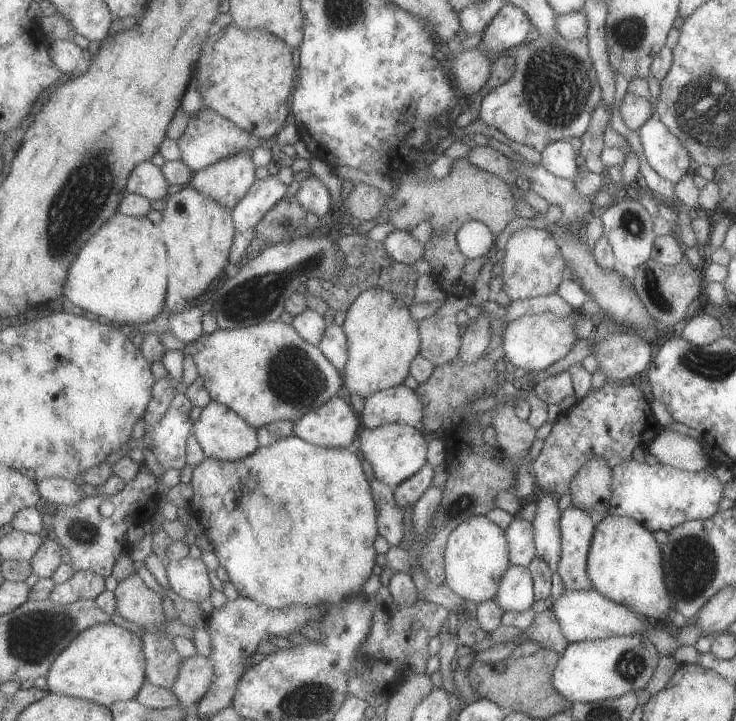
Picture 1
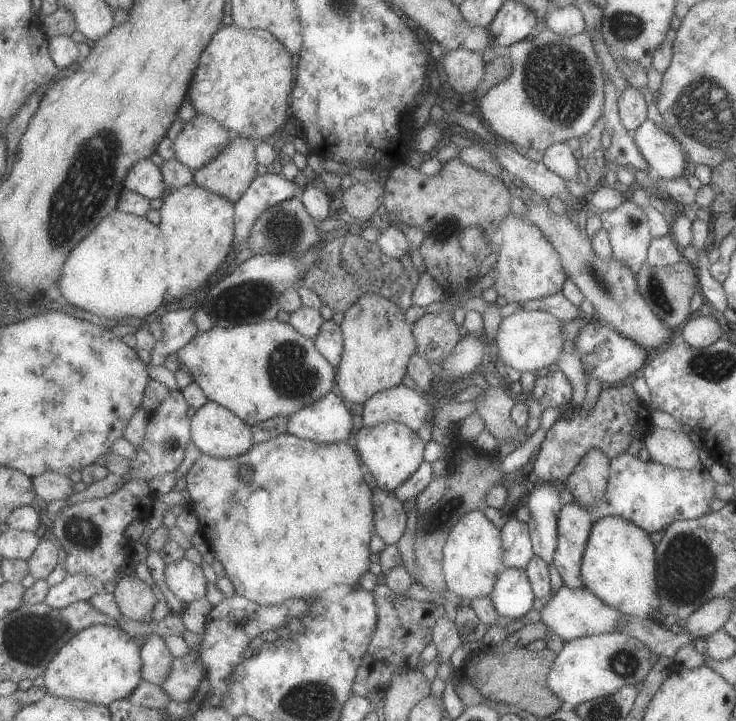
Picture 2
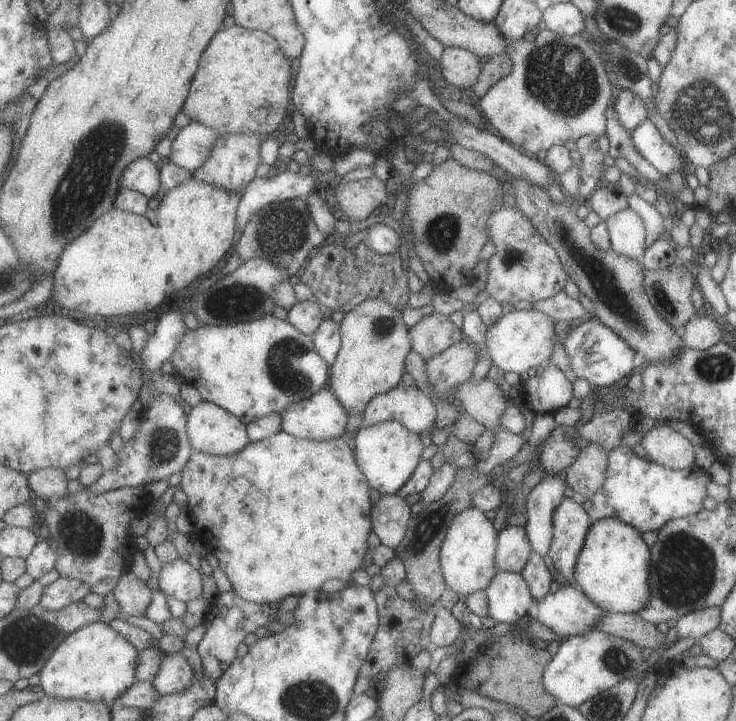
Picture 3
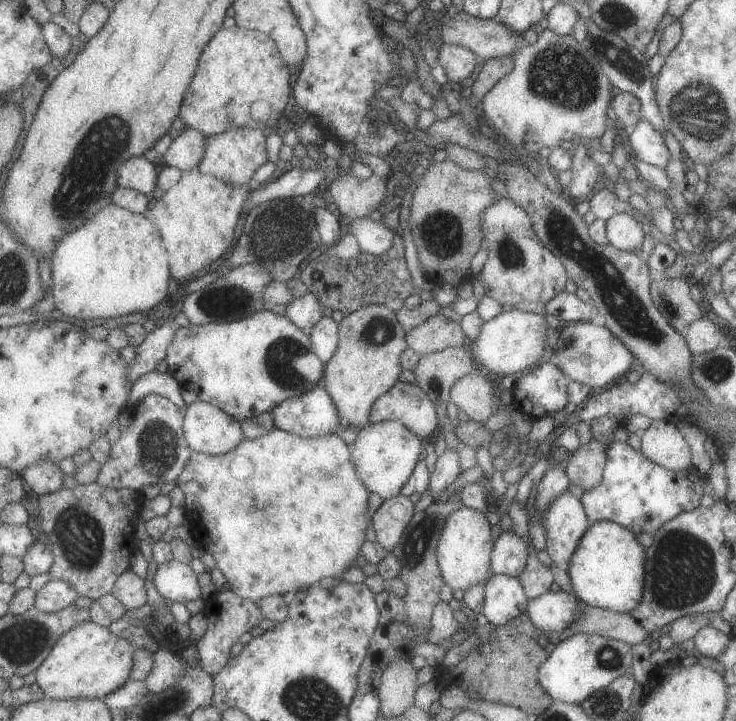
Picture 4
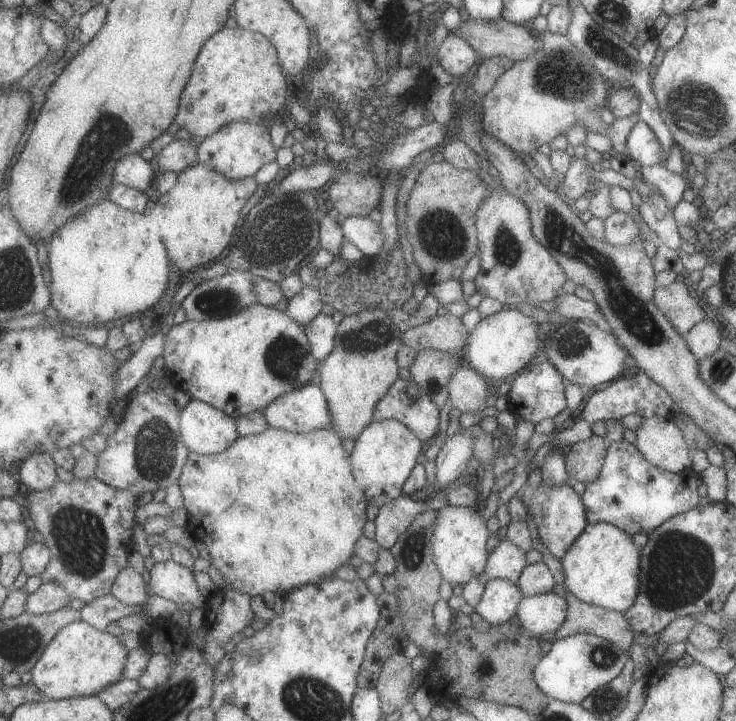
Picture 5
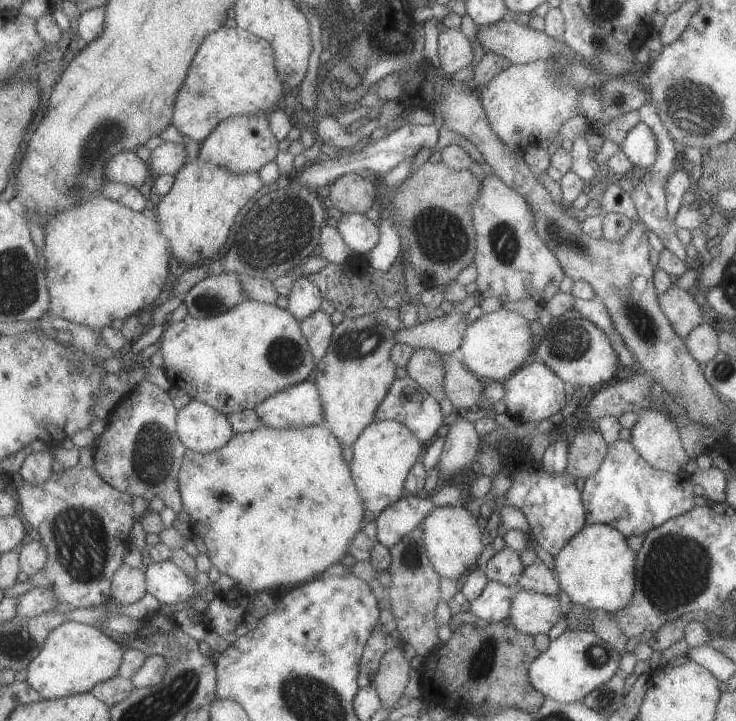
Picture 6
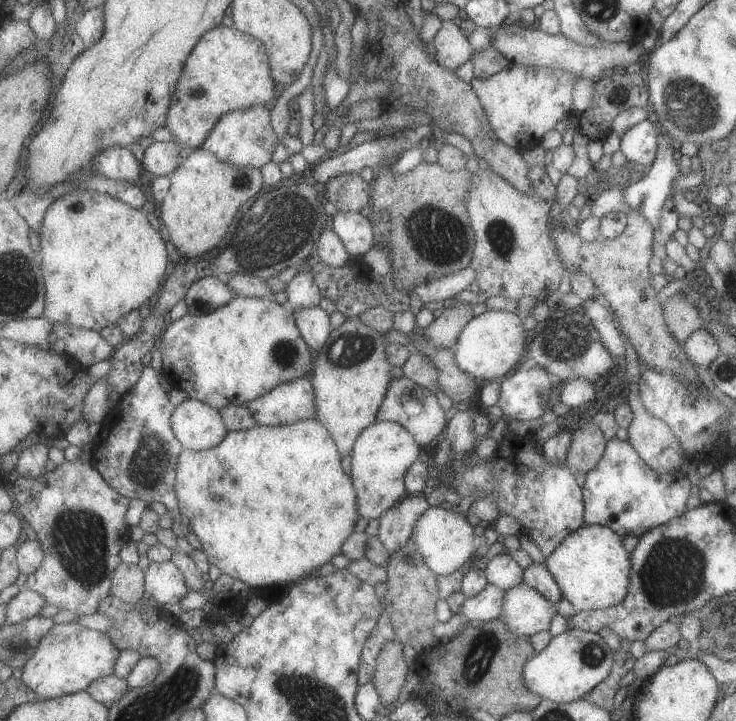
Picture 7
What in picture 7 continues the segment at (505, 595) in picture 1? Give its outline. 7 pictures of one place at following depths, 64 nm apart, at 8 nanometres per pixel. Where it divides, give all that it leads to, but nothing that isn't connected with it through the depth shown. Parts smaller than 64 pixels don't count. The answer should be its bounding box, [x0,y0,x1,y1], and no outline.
[455,583,505,621]

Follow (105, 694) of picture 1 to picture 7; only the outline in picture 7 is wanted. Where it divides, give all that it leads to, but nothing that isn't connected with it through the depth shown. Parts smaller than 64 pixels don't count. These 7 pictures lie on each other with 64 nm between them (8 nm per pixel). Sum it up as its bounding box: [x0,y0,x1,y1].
[22,623,120,699]

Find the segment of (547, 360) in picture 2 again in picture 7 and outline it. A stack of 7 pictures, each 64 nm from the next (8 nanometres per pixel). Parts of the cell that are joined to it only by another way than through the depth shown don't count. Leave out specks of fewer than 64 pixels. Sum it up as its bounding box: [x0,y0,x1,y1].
[453,310,525,383]

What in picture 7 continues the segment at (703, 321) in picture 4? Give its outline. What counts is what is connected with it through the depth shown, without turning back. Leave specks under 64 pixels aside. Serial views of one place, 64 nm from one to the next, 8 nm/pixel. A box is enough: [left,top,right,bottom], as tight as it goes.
[682,326,720,368]

